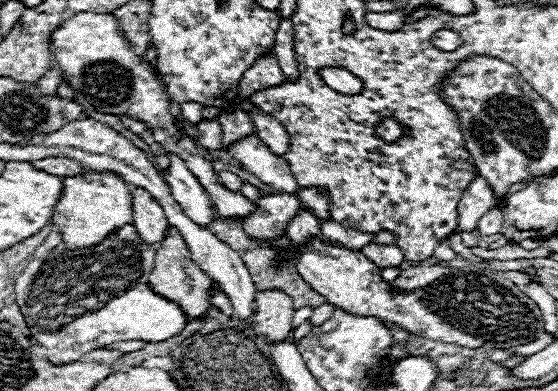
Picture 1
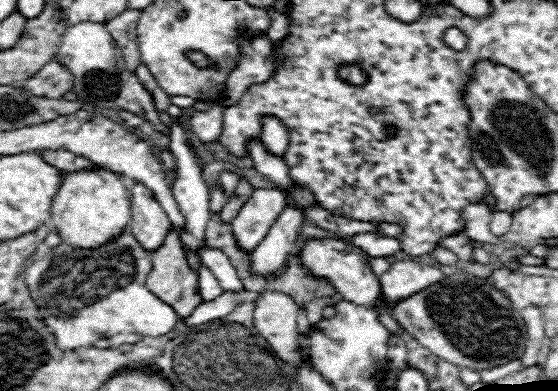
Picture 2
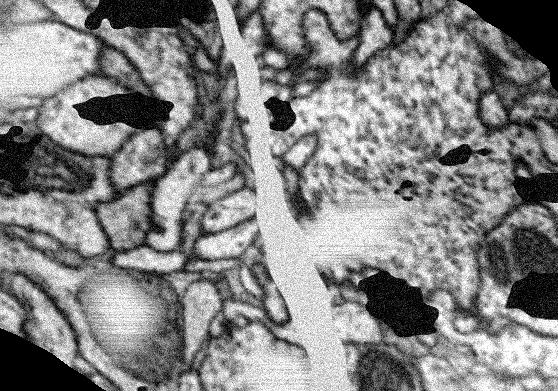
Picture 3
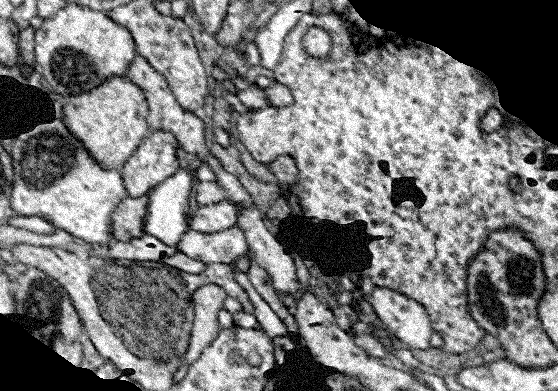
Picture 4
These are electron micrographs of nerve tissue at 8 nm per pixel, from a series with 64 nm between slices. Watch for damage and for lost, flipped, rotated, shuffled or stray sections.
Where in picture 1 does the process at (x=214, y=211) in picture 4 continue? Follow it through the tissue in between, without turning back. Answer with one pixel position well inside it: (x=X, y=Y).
(x=275, y=211)

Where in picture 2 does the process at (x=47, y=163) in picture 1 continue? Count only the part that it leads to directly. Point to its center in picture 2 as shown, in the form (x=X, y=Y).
(x=66, y=161)

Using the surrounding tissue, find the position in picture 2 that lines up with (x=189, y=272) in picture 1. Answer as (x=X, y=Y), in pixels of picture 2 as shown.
(x=184, y=270)

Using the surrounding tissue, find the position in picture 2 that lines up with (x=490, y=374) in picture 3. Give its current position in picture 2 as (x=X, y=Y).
(x=546, y=250)

